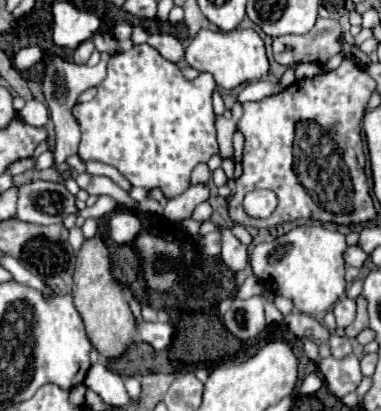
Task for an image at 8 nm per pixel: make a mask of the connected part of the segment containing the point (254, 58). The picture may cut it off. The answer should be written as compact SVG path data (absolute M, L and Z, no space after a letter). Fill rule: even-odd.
M200 30L196 38L186 46L184 60L188 66L210 72L220 88L232 90L244 82L260 80L268 72L268 58L264 50L262 38L254 30L232 30L232 32L220 32L220 30Z

